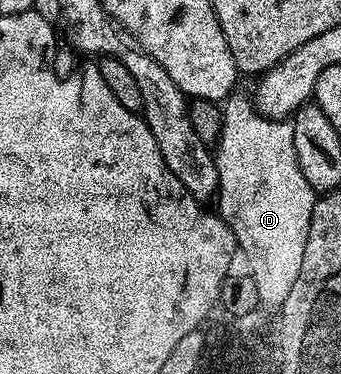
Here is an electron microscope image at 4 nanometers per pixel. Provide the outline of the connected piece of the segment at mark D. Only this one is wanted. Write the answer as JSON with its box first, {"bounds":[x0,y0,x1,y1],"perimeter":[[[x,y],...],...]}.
{"bounds":[214,92,316,311],"perimeter":[[[236,92],[222,106],[222,126],[214,148],[215,174],[218,176],[218,213],[229,224],[238,250],[244,254],[247,273],[256,280],[259,305],[279,311],[300,274],[301,261],[308,240],[316,191],[308,184],[296,159],[293,125],[285,119],[265,117],[254,107],[249,95]]]}

